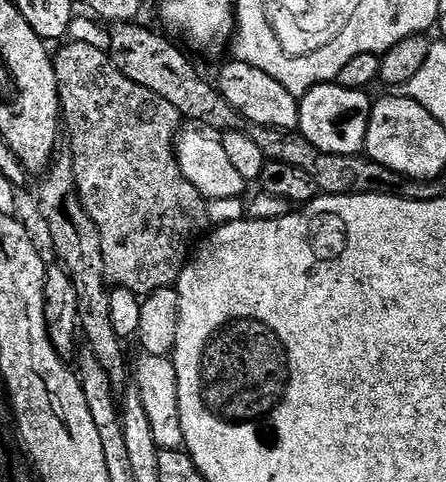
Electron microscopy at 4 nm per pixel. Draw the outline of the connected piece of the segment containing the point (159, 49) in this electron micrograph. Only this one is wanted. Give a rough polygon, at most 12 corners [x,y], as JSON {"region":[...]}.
{"region":[[134,21],[108,29],[132,83],[210,131],[238,113],[178,45]]}

